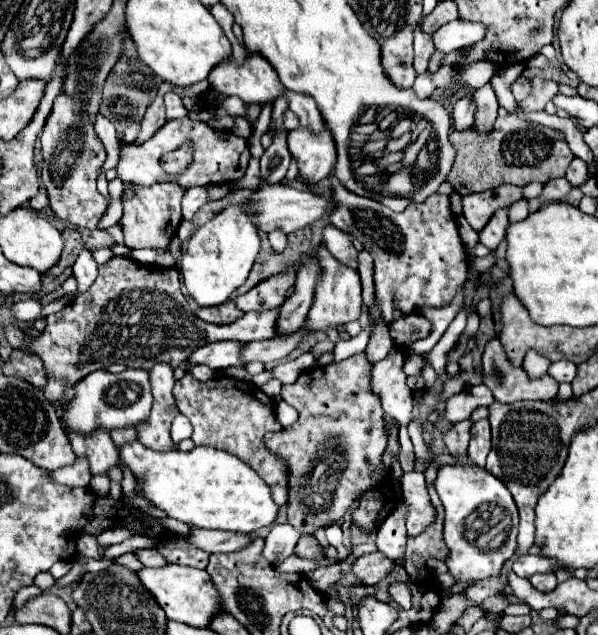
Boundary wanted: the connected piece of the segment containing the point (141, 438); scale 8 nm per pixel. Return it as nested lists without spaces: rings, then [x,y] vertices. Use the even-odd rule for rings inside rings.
[[[157,363],[149,375],[153,387],[153,407],[151,415],[139,427],[135,427],[137,441],[153,451],[175,451],[177,443],[173,443],[169,435],[171,421],[179,413],[173,399],[173,369],[167,363]]]

